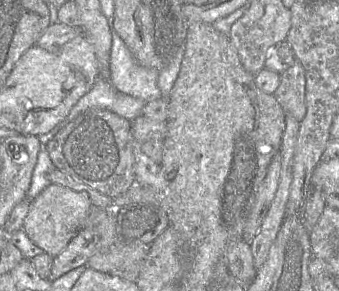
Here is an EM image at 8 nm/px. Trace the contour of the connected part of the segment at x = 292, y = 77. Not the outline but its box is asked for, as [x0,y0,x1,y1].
[273,60,306,123]

